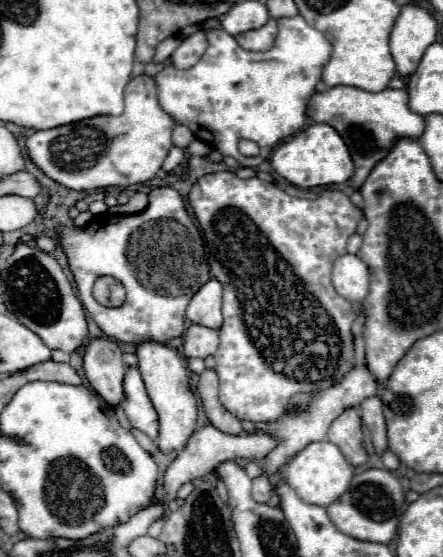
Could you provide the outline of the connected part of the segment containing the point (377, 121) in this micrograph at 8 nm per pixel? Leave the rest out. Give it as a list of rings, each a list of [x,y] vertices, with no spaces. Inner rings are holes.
[[[332,87],[326,93],[316,93],[312,97],[308,117],[316,123],[334,127],[346,141],[354,161],[354,189],[360,189],[374,165],[392,151],[398,139],[418,139],[424,133],[424,117],[410,111],[406,89],[384,89],[370,93],[358,87]]]

